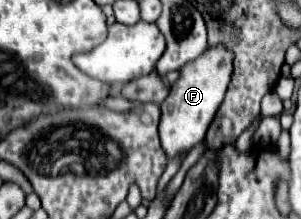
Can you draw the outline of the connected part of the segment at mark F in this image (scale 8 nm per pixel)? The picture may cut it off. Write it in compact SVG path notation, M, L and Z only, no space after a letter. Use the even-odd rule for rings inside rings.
M209 46L199 58L181 66L177 82L171 84L169 96L161 104L163 114L159 124L159 136L161 146L169 158L173 158L181 150L189 152L193 146L203 142L211 118L215 116L215 110L223 102L223 96L231 82L231 70L233 54L225 46Z

